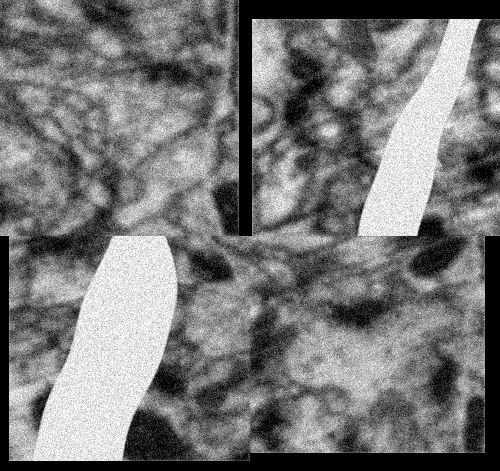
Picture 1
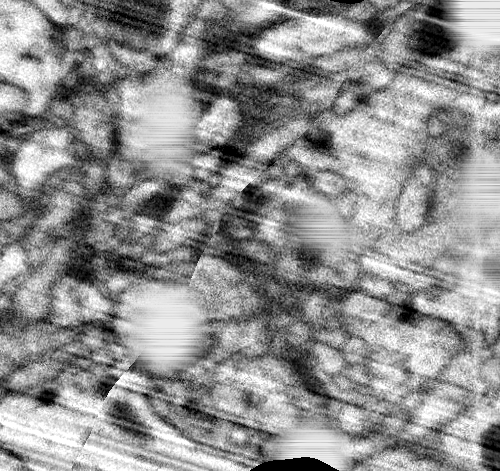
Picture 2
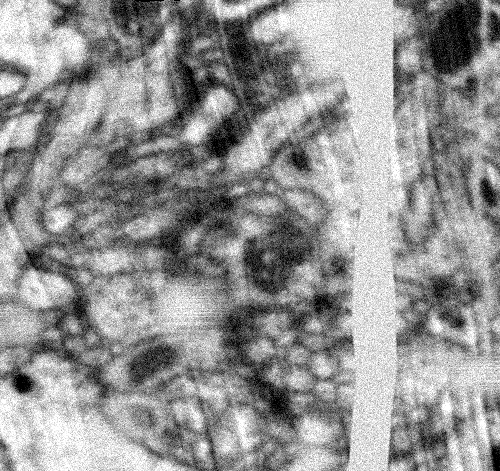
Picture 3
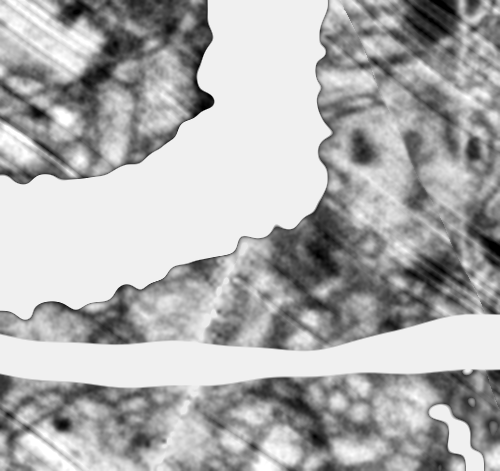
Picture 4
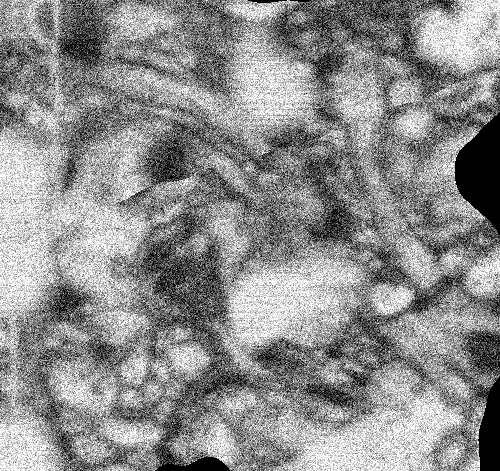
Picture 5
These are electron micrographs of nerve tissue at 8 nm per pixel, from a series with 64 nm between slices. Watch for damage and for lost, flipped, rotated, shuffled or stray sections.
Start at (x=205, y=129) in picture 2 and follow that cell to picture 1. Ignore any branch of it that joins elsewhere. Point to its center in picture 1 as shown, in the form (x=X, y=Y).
(x=498, y=100)

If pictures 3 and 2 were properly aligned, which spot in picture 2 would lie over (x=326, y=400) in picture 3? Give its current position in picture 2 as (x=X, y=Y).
(x=358, y=385)

